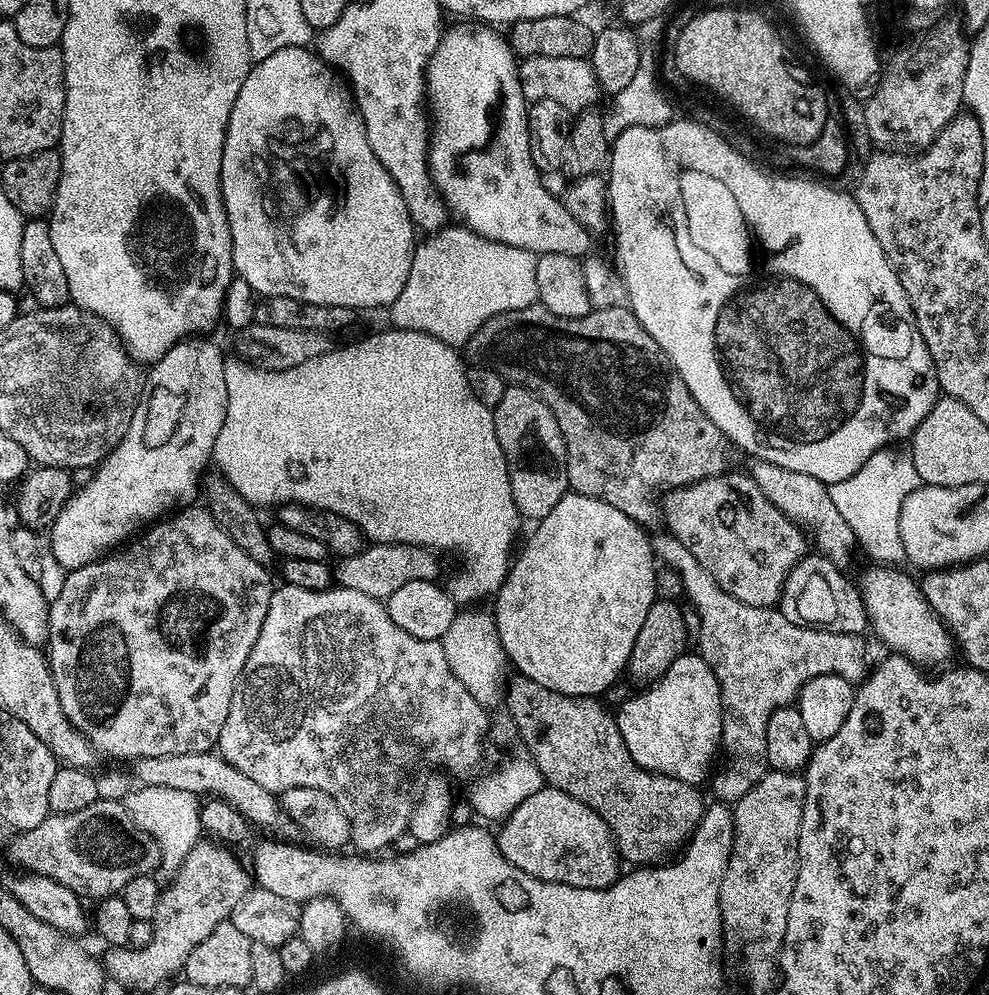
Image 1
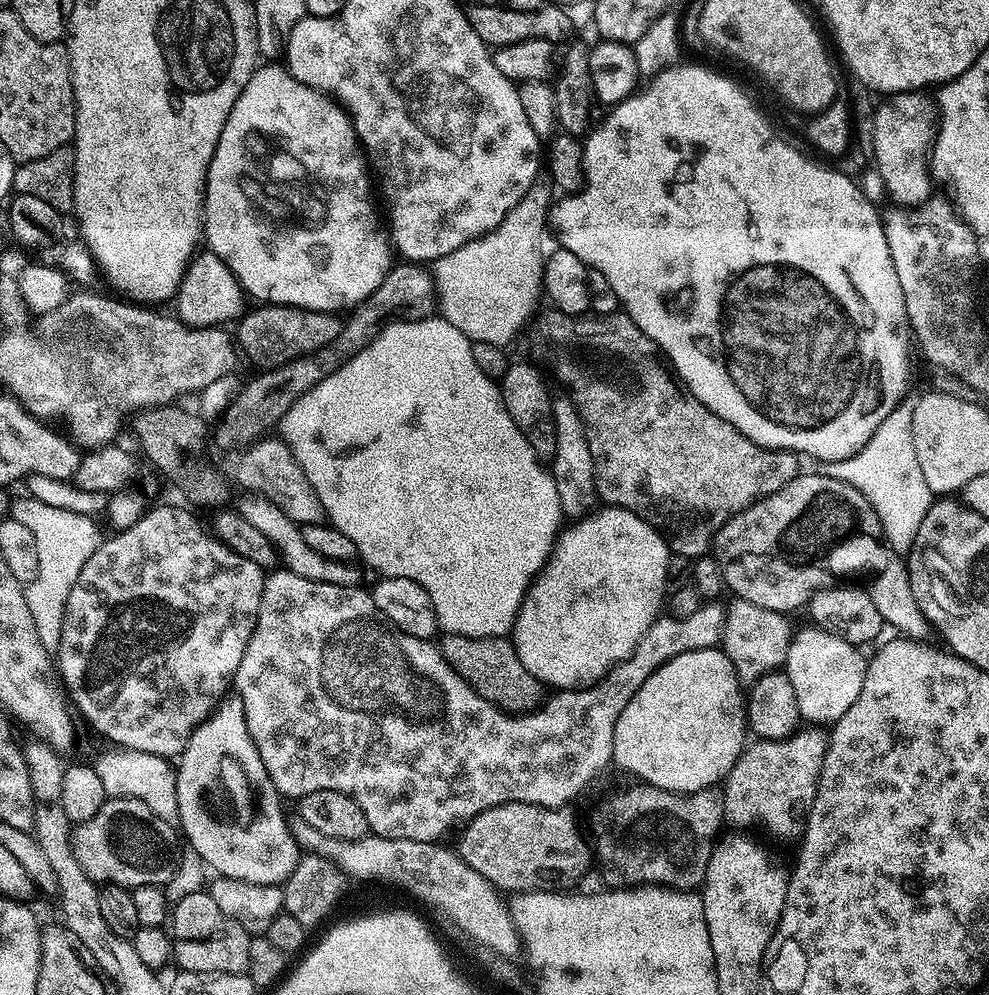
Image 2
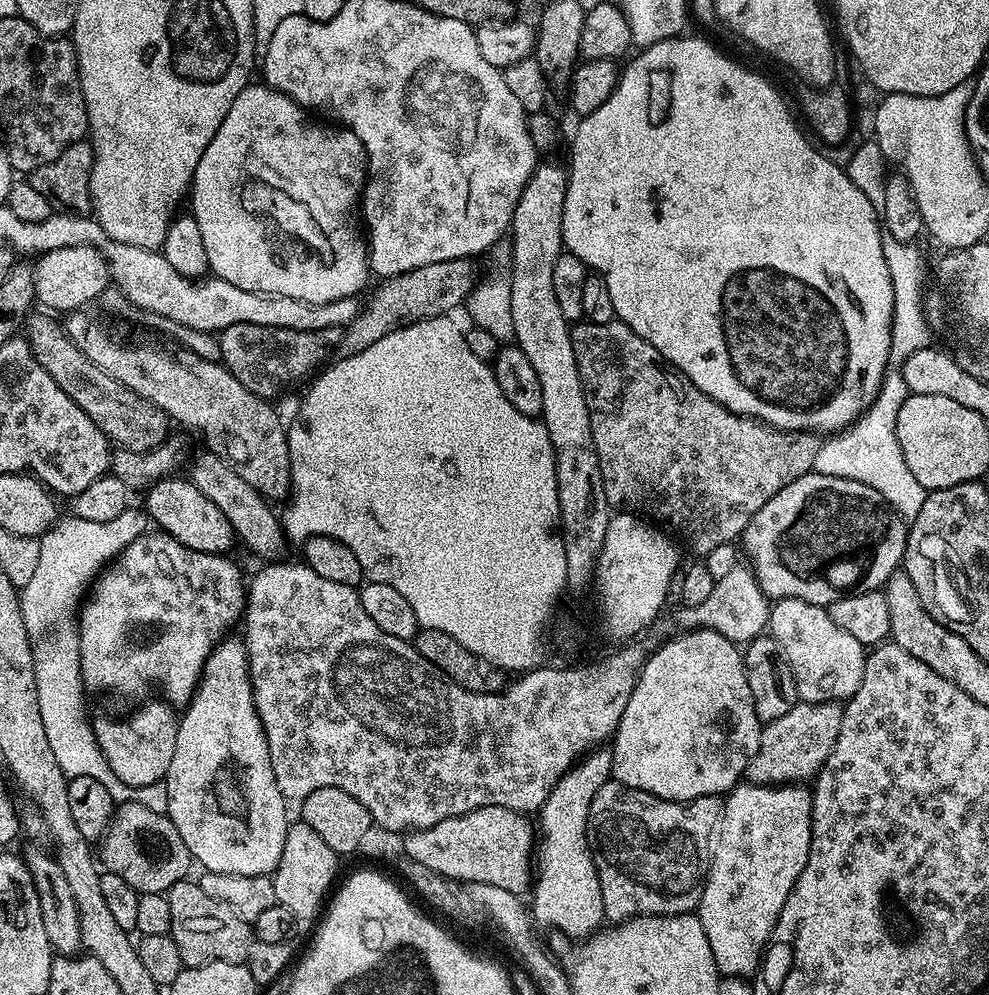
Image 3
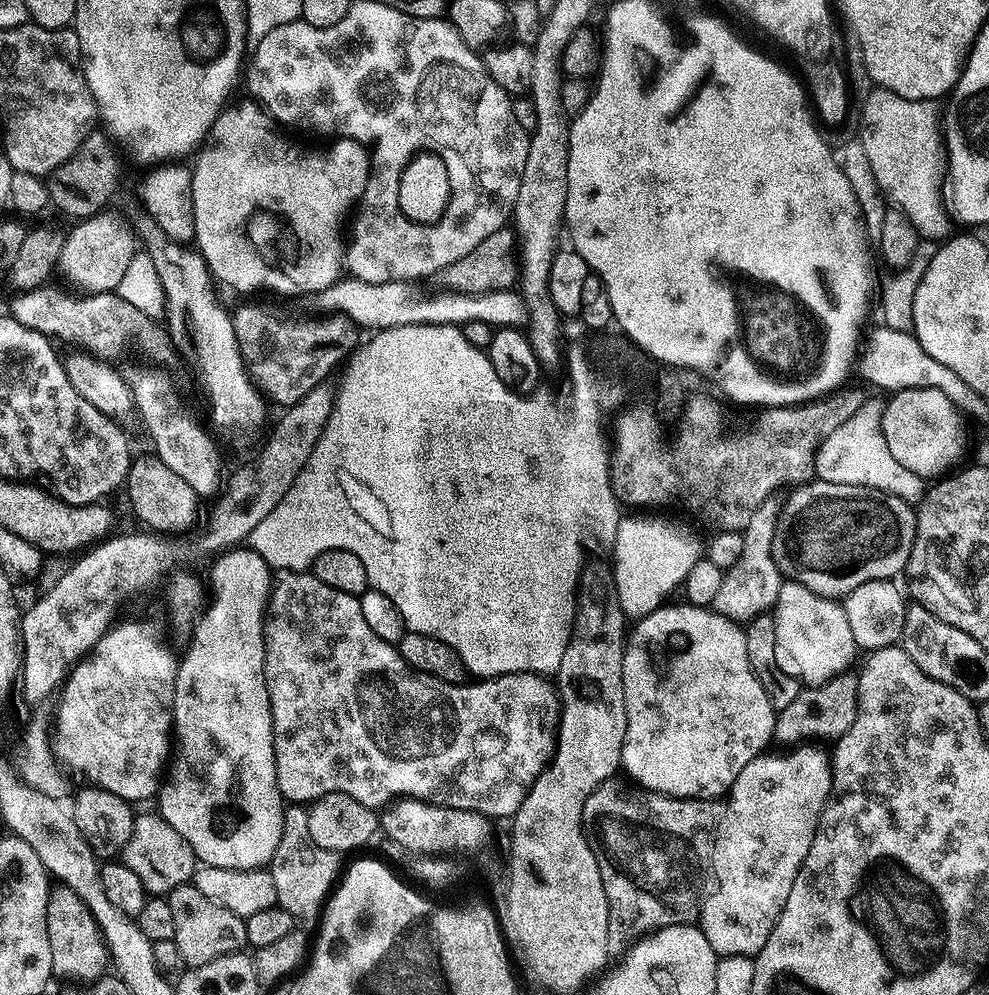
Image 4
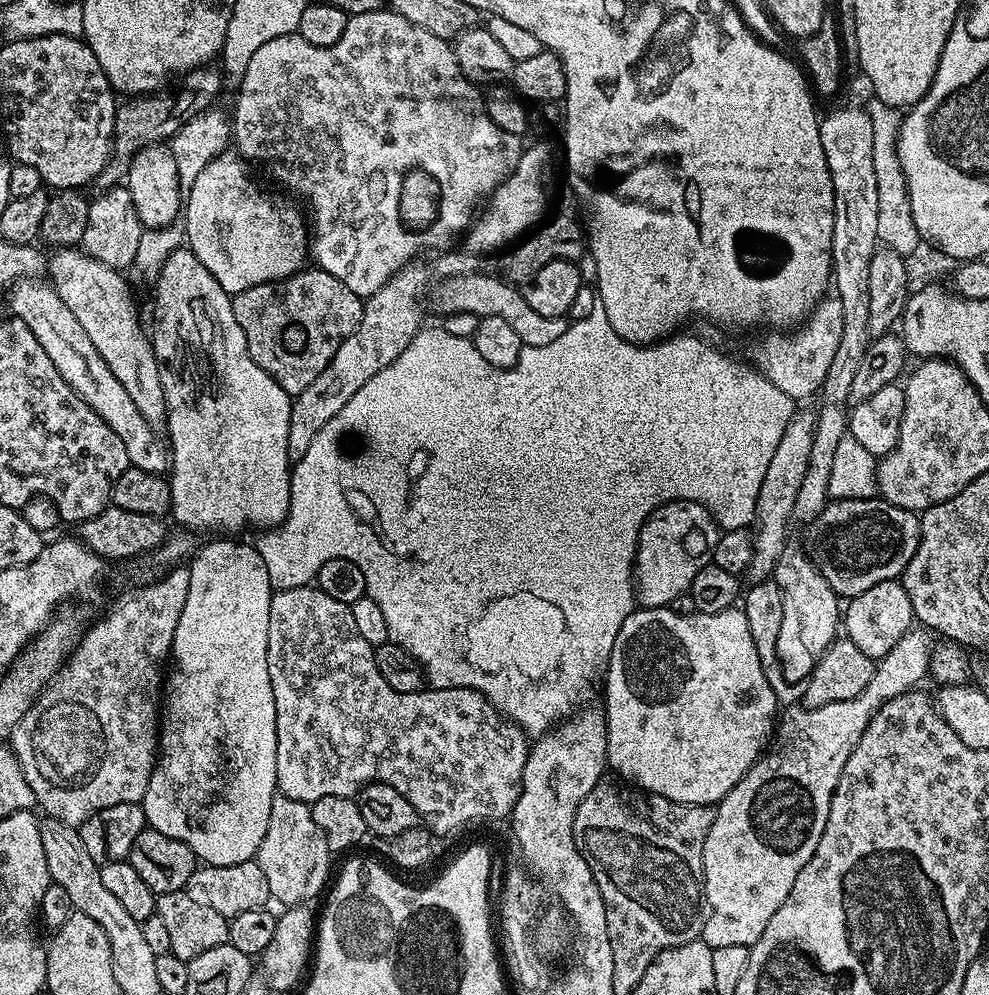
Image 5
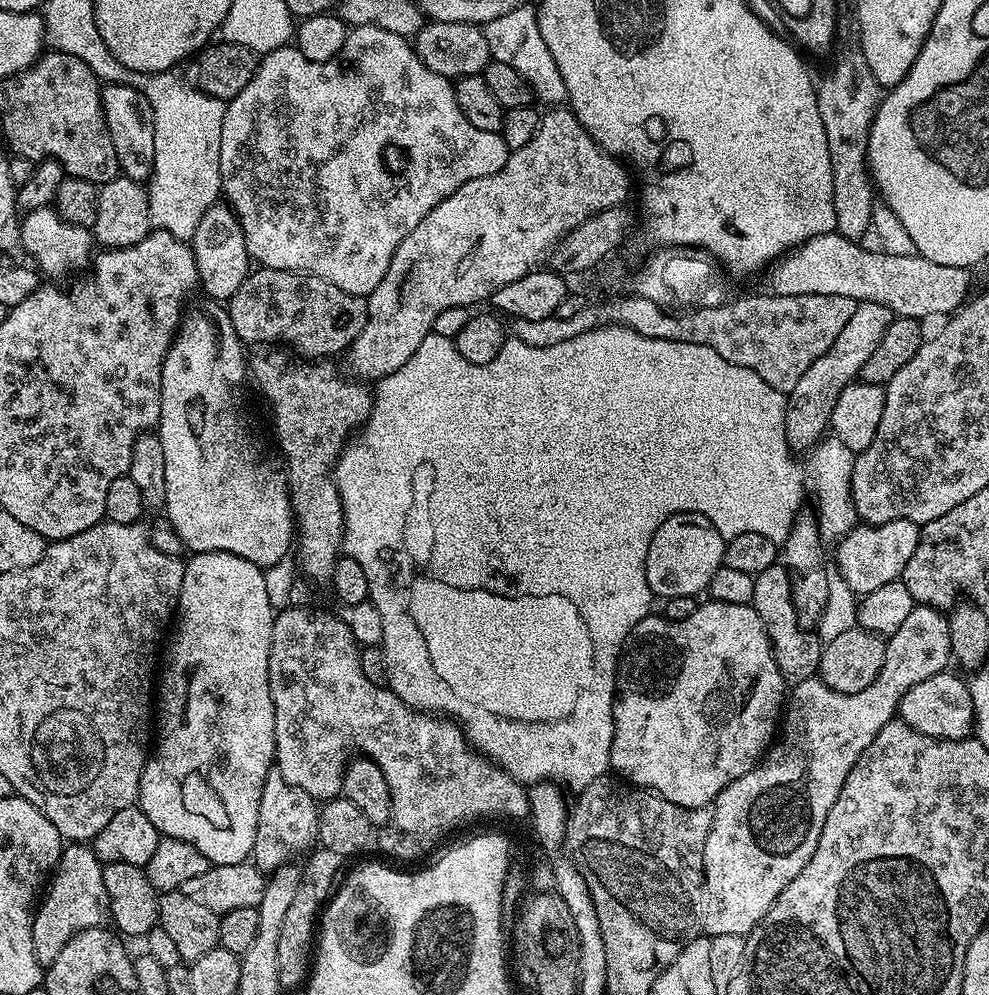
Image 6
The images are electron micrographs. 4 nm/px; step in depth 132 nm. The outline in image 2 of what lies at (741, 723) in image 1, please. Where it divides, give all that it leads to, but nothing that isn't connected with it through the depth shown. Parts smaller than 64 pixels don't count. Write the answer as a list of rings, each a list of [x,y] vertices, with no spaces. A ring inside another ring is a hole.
[[[735,598],[729,601],[724,613],[722,650],[730,658],[737,679],[755,682],[768,672],[783,669],[788,659],[788,646],[794,637],[794,628],[788,625],[789,617],[782,612],[754,606],[754,602]]]

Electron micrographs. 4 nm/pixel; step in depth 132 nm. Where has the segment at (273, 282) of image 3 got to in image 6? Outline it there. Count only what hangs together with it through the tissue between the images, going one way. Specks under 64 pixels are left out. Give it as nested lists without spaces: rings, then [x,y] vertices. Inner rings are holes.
[[[217,202],[198,222],[198,230],[192,235],[190,241],[192,253],[196,255],[196,265],[200,270],[202,288],[209,292],[211,299],[216,302],[227,302],[242,286],[242,282],[248,277],[250,271],[250,255],[244,232],[240,228],[240,222],[236,219],[236,213],[231,207]]]

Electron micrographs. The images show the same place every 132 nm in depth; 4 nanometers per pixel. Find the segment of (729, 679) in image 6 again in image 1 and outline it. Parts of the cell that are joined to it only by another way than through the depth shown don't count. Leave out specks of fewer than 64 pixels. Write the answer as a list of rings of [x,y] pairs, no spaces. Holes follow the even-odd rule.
[[[685,654],[647,687],[645,692],[630,697],[614,712],[626,750],[630,750],[638,766],[651,772],[673,776],[687,784],[703,785],[703,780],[705,783],[709,779],[710,769],[722,748],[720,735],[724,703],[714,670],[698,654]]]

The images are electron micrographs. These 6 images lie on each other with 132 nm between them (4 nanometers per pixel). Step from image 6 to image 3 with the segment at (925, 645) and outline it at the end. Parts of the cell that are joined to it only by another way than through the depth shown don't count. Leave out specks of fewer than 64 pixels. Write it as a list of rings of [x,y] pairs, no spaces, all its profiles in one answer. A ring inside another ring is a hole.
[[[741,782],[723,797],[724,809],[718,818],[718,826],[714,826],[714,834],[710,834],[708,847],[708,875],[704,877],[704,889],[700,899],[698,915],[702,922],[702,930],[706,930],[706,942],[710,942],[710,950],[714,954],[716,968],[721,977],[738,976],[755,977],[760,970],[760,961],[764,958],[764,950],[772,936],[774,926],[778,922],[778,914],[782,914],[782,906],[786,906],[786,898],[790,898],[790,890],[794,890],[794,882],[798,874],[806,866],[806,858],[810,854],[810,838],[812,837],[812,794],[807,787],[800,784],[754,784]]]

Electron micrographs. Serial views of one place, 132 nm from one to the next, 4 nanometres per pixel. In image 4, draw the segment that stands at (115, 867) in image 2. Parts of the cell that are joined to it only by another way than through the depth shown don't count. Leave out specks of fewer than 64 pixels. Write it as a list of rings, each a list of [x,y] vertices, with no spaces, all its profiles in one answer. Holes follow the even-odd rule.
[[[155,811],[139,813],[132,827],[130,838],[122,853],[123,863],[138,874],[139,881],[148,894],[163,897],[178,886],[189,883],[196,872],[198,861],[190,842],[170,826]]]

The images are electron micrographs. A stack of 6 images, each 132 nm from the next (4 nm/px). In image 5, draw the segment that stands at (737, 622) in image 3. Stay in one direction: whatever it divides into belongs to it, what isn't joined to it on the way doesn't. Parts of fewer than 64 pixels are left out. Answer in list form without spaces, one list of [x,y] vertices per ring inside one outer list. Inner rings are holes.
[[[804,408],[801,412],[793,411],[788,418],[782,438],[778,442],[778,450],[774,450],[774,458],[770,458],[770,466],[766,466],[766,478],[762,478],[762,486],[758,492],[756,518],[754,521],[754,558],[746,573],[749,581],[769,579],[776,571],[776,564],[784,552],[788,532],[788,520],[793,519],[794,498],[798,498],[798,486],[802,486],[802,478],[806,478],[806,466],[810,462],[810,450],[814,442],[816,429],[816,412]]]

